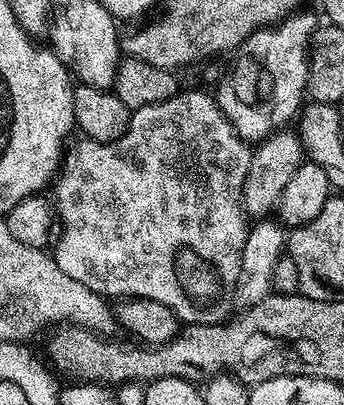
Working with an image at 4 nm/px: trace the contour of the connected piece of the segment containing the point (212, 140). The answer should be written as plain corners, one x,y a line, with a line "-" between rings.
182,89
177,95
168,97
168,101
160,101
156,105
144,105
133,112
126,134
121,135
116,141
98,143
95,139
83,138
81,142
82,144
74,152
71,150
65,156
56,179
56,188
58,187
56,215
60,220
60,236
57,238
52,254
60,269
64,269
68,277
80,281
80,285
88,285
88,289
92,289
97,295
110,301
127,299
160,301
160,305
168,305
168,309
172,309
172,313
186,325
223,322
227,318
225,315
231,313
234,306
234,290
240,274
241,255
248,232
246,212
242,209
242,190
244,177
248,177
252,147
234,132
233,125
226,120
224,113
218,107
217,98
213,94
205,95
202,91

